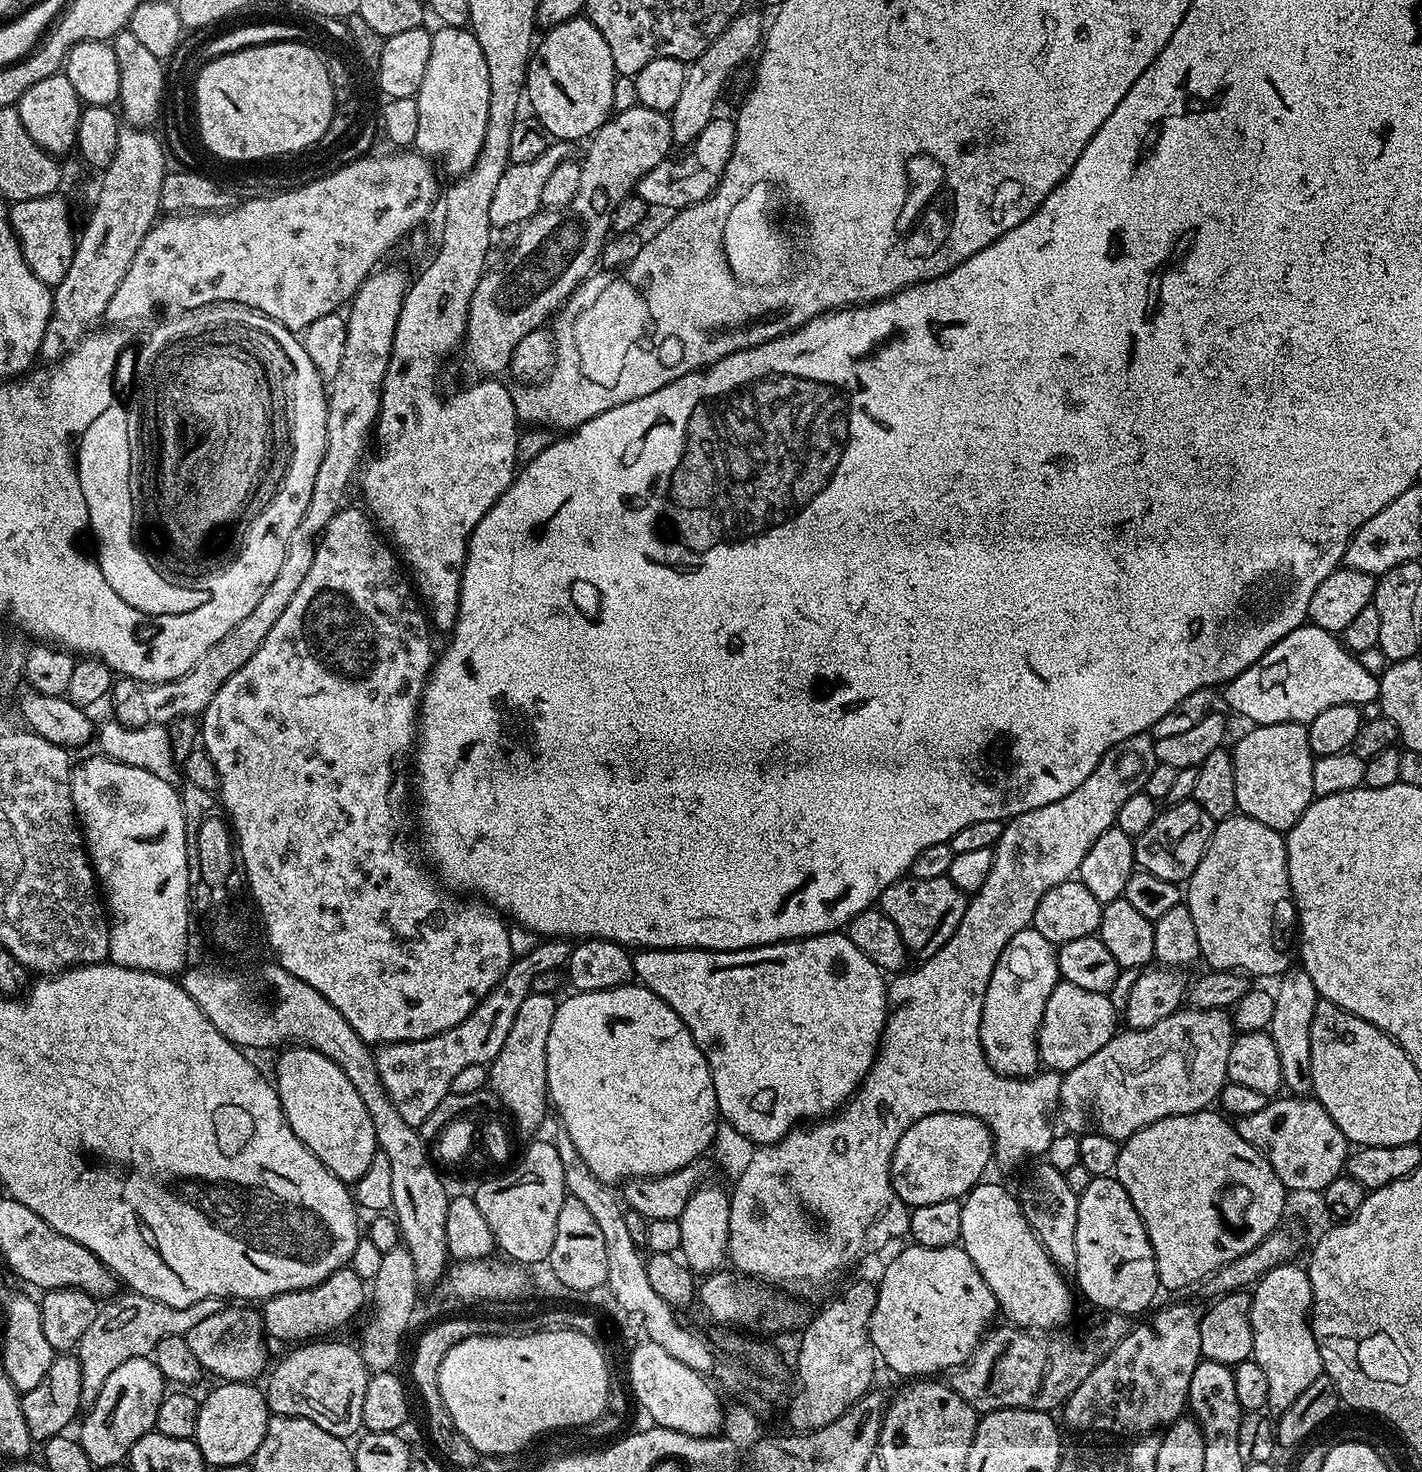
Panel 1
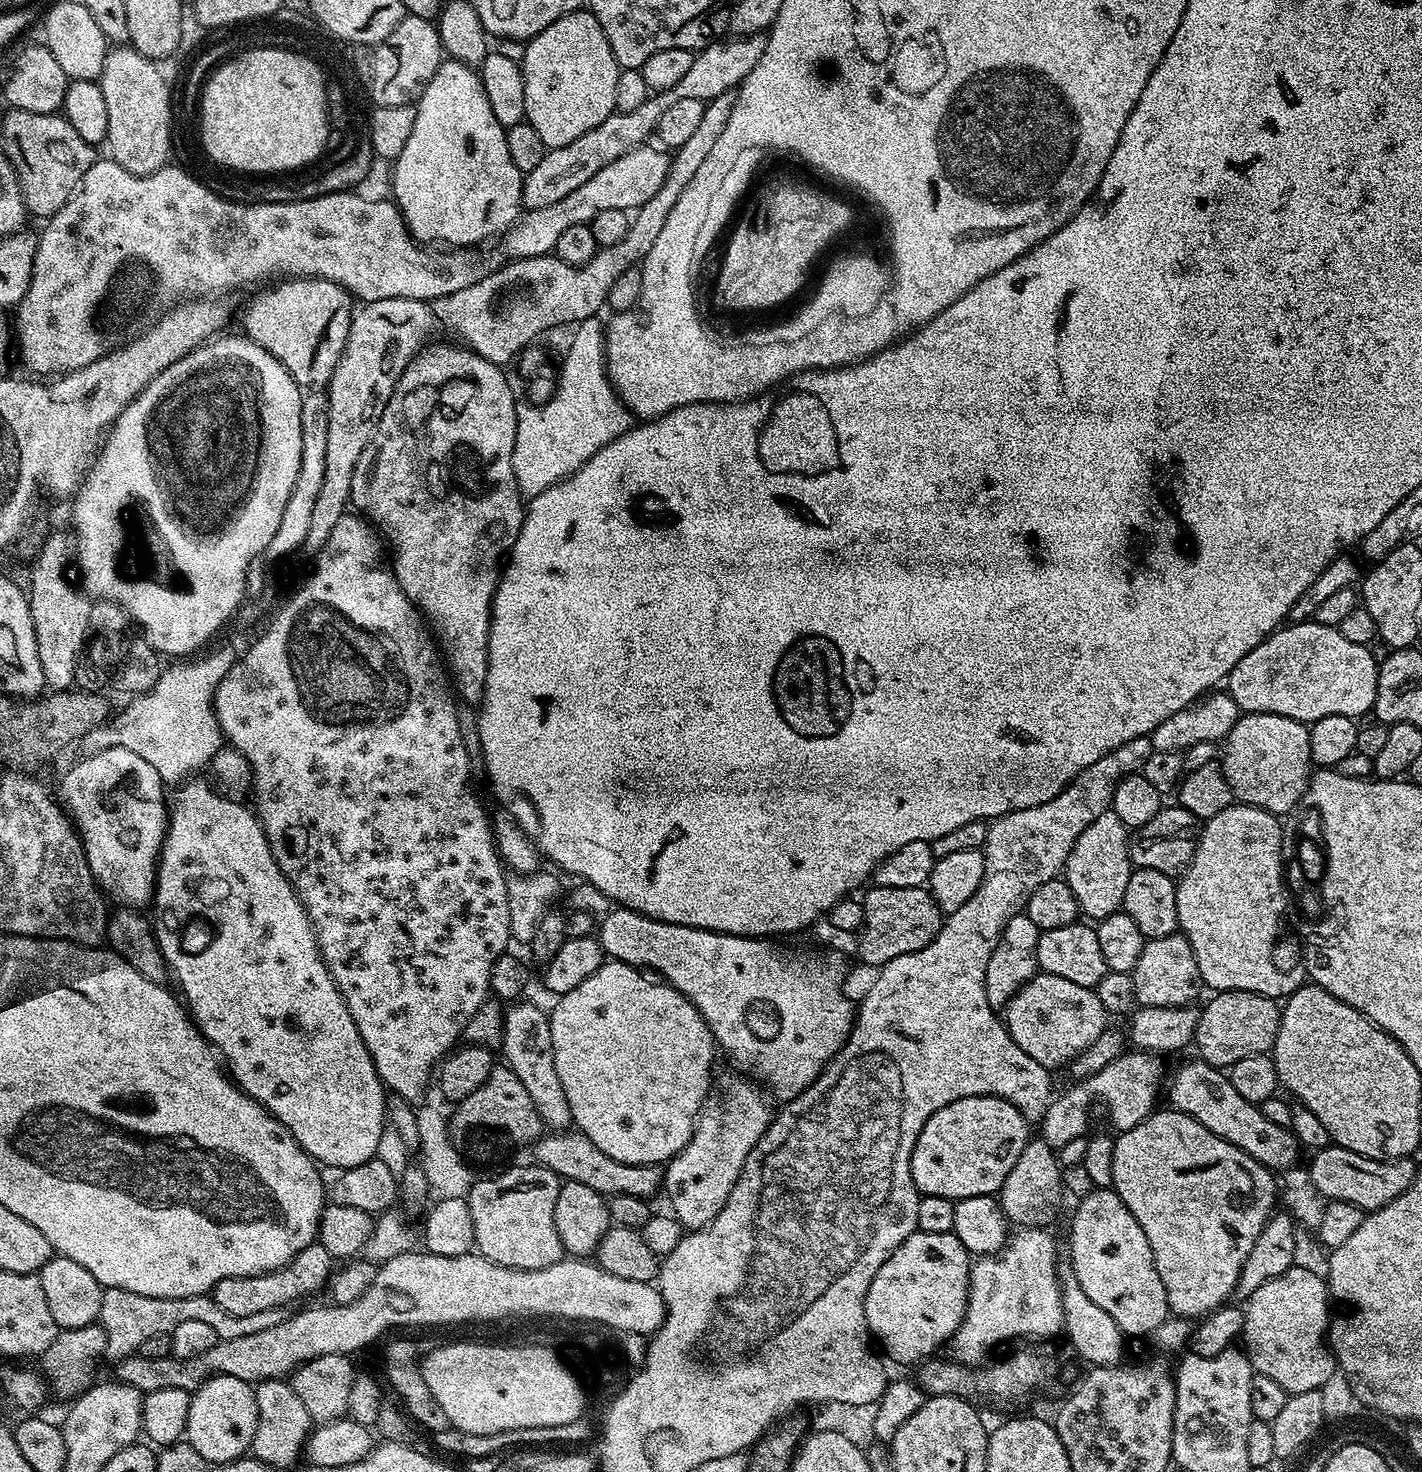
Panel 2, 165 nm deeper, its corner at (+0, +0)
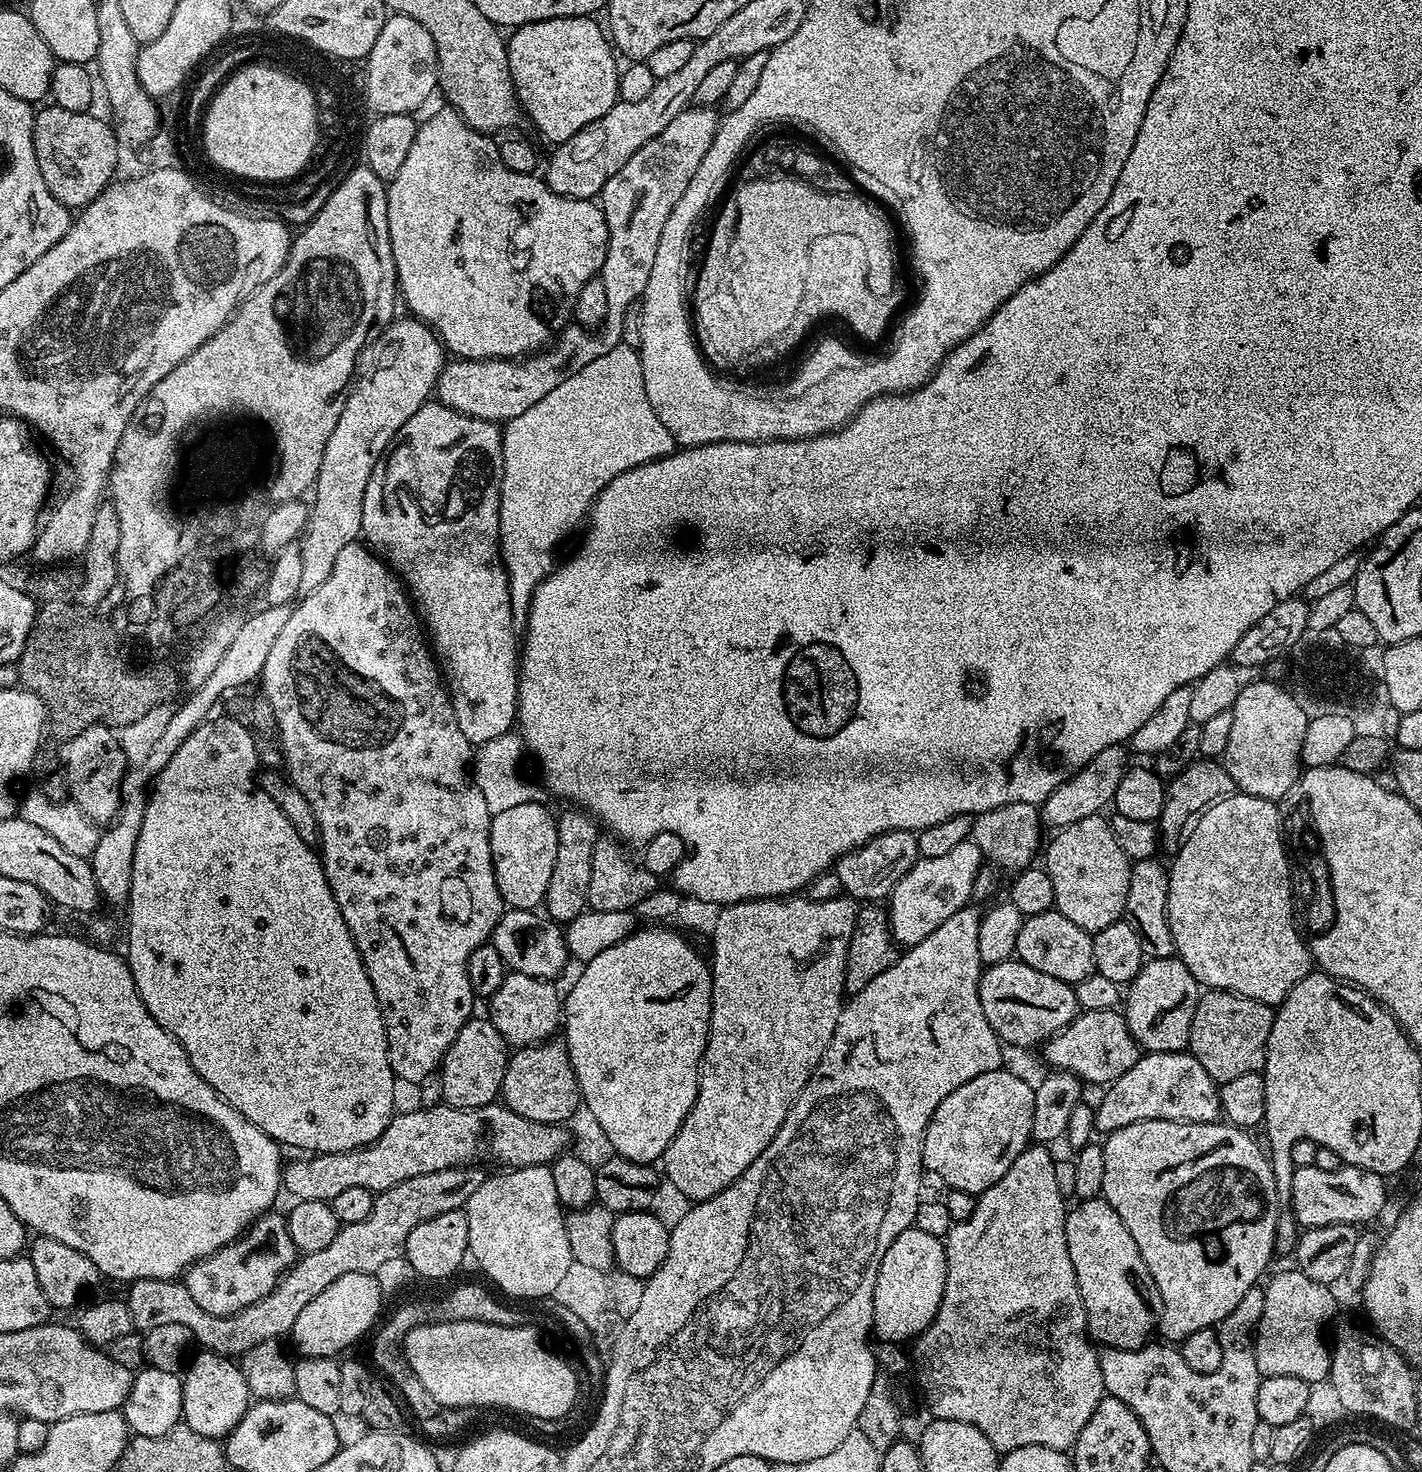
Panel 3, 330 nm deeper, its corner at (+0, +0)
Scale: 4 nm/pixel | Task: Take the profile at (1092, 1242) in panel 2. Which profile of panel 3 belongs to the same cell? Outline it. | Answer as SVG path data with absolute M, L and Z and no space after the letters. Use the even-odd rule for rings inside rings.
M1103 1198L1082 1200L1077 1208L1067 1213L1066 1250L1070 1250L1070 1262L1074 1262L1074 1274L1078 1278L1078 1290L1082 1294L1082 1302L1088 1315L1088 1331L1093 1341L1110 1348L1122 1350L1138 1350L1149 1343L1151 1332L1157 1331L1162 1310L1162 1298L1158 1294L1158 1286L1154 1286L1154 1278L1150 1278L1150 1270L1146 1270L1146 1262L1142 1262L1142 1254L1138 1254L1138 1245L1130 1238L1130 1230L1122 1223L1122 1218L1107 1204Z

